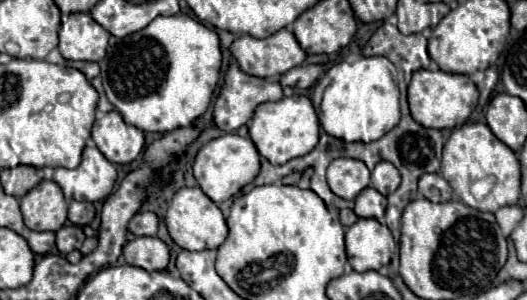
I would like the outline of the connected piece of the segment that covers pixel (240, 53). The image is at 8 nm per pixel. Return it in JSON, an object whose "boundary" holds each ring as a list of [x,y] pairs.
{"boundary":[[[283,28],[263,40],[241,36],[231,44],[231,56],[237,66],[257,78],[279,76],[305,60],[305,52],[289,28]]]}

